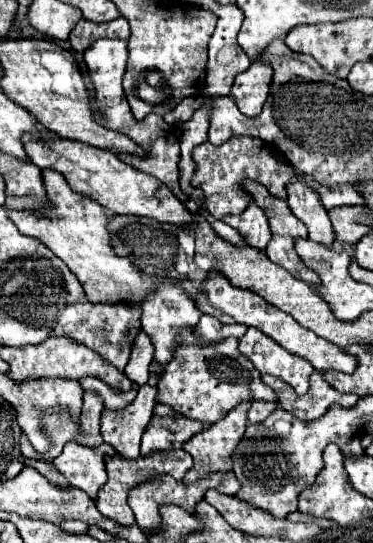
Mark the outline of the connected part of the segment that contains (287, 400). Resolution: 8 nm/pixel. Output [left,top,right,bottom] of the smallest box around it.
[263,371,357,421]

